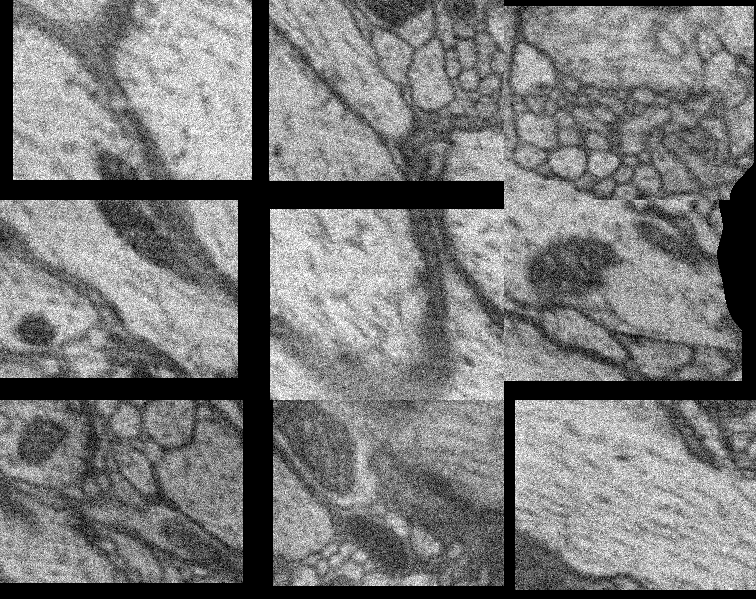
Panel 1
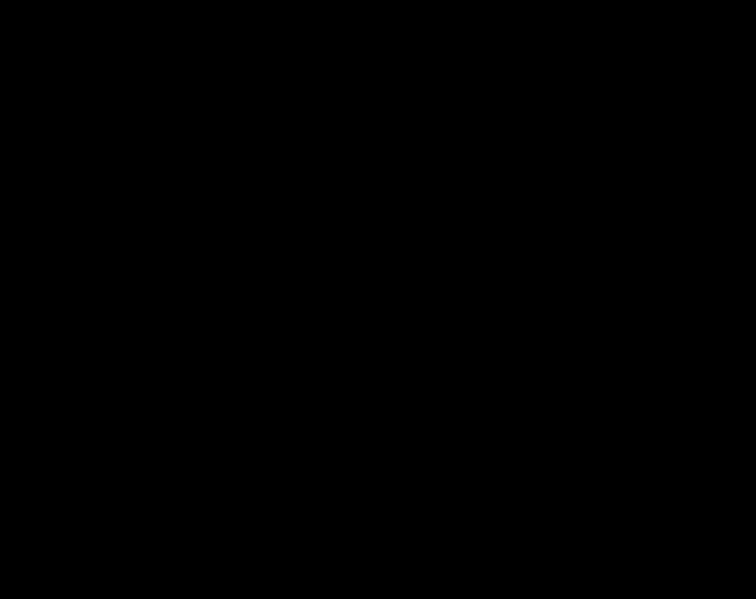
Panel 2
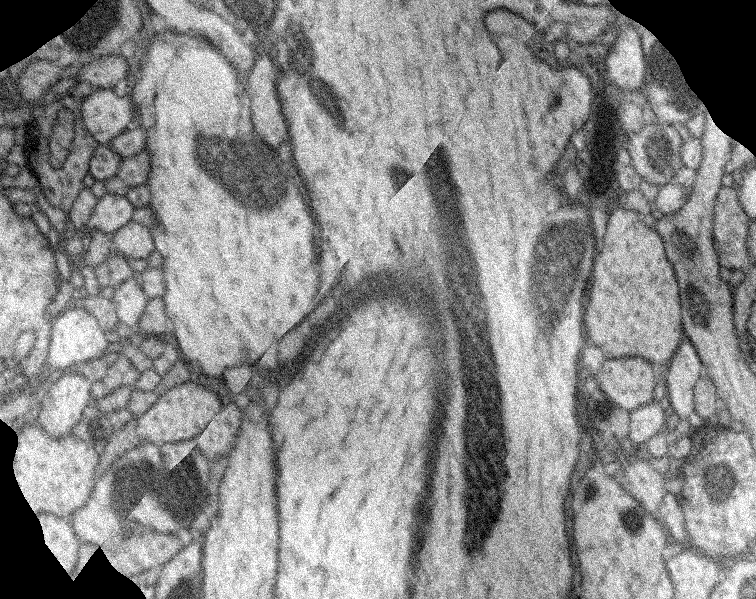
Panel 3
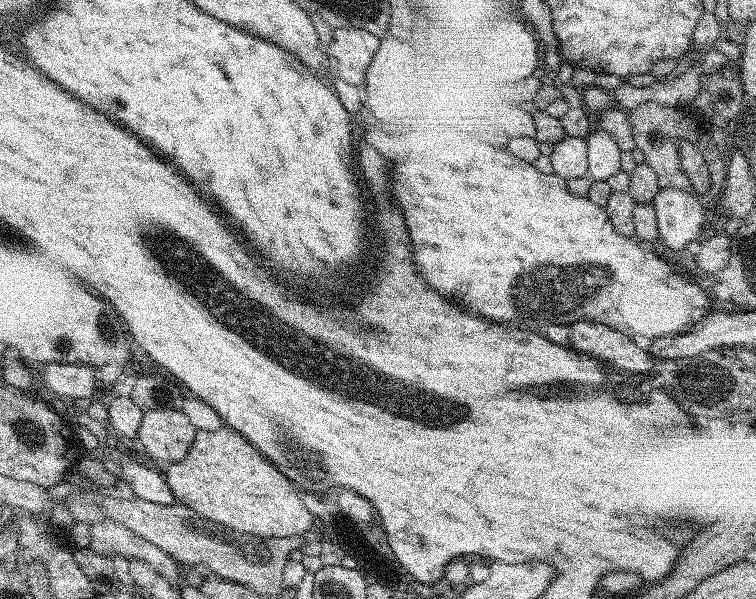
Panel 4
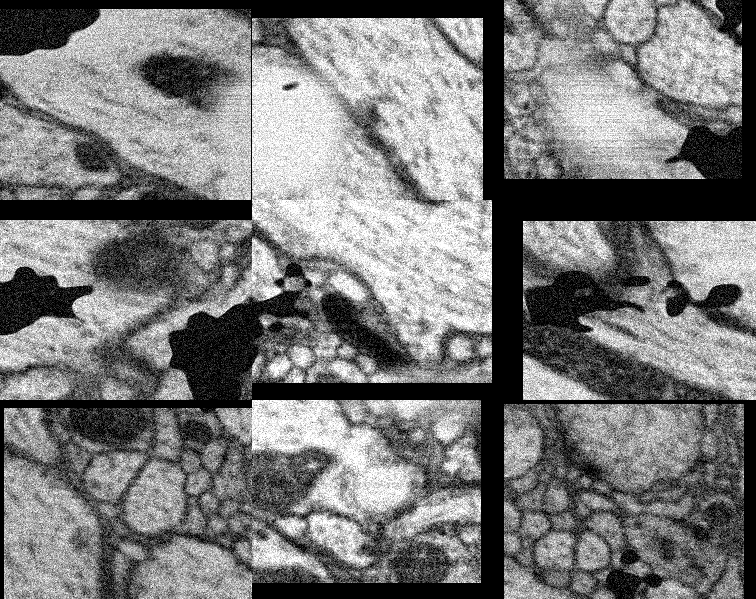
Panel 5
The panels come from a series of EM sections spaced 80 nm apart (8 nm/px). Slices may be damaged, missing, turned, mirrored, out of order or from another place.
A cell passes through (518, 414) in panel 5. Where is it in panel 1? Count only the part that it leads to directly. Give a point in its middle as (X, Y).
(532, 75)

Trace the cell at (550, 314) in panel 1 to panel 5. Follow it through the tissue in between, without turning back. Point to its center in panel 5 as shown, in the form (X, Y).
(346, 539)

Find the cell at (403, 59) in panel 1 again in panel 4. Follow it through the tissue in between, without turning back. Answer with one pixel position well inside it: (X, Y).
(349, 59)

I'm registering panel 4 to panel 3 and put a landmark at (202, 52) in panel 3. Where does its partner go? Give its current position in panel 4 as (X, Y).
(682, 325)

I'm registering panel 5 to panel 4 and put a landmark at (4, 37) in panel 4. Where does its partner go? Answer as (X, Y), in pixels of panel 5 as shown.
(282, 38)

